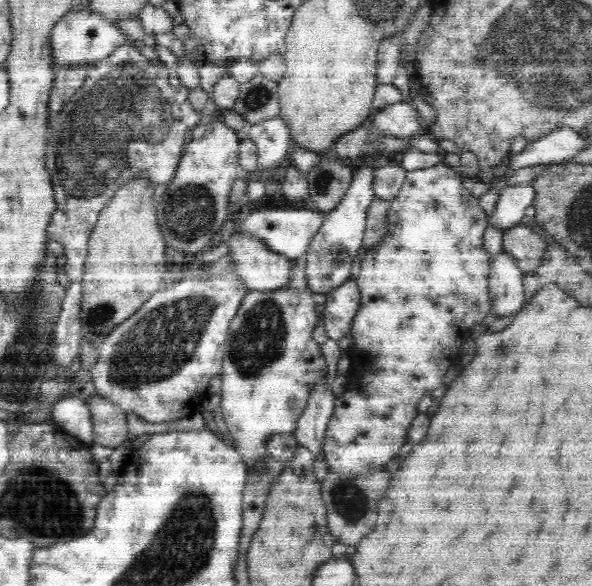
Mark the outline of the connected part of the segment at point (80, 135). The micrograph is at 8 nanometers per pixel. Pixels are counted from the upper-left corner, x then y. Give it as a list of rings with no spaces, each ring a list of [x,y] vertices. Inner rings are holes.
[[[122,45],[105,59],[87,66],[84,85],[71,97],[54,118],[44,135],[46,140],[45,167],[54,186],[56,209],[47,225],[47,237],[64,246],[67,259],[65,271],[70,276],[70,287],[65,290],[60,313],[55,324],[55,363],[59,367],[70,367],[79,354],[81,325],[79,315],[83,301],[83,265],[88,255],[88,242],[100,211],[108,205],[119,190],[130,179],[136,179],[142,171],[151,179],[152,190],[163,190],[174,177],[182,153],[186,147],[186,133],[203,122],[201,115],[189,102],[189,90],[180,82],[176,69],[157,65],[146,59],[134,47]]]

